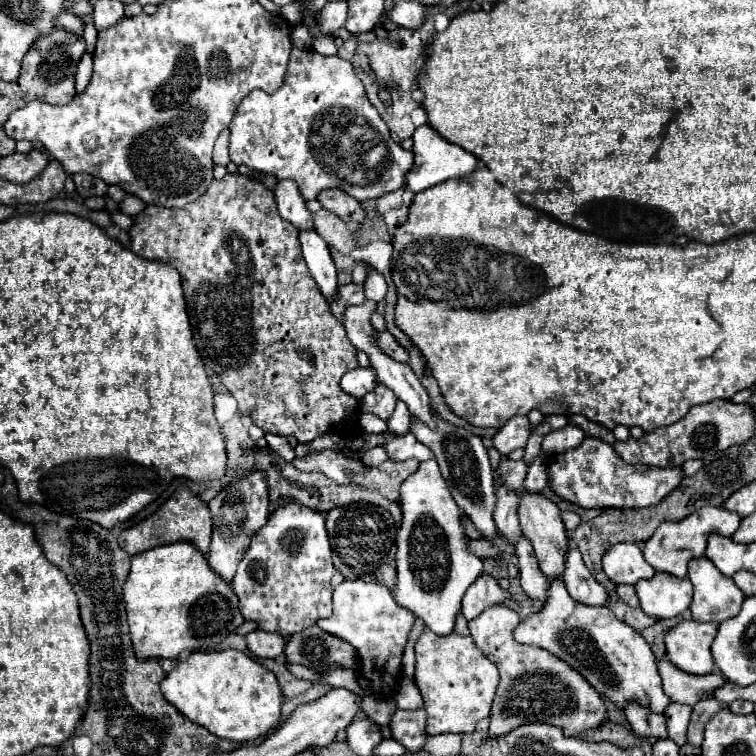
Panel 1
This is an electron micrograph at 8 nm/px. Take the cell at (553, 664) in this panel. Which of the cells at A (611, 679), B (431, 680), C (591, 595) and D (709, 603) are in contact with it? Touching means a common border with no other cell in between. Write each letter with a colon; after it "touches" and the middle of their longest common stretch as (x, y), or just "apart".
A: touches (557, 658)
B: touches (490, 661)
C: apart
D: apart

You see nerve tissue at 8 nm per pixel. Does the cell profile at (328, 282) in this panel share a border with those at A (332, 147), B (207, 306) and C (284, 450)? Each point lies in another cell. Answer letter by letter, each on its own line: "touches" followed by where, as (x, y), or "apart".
A: apart
B: touches (310, 272)
C: apart

